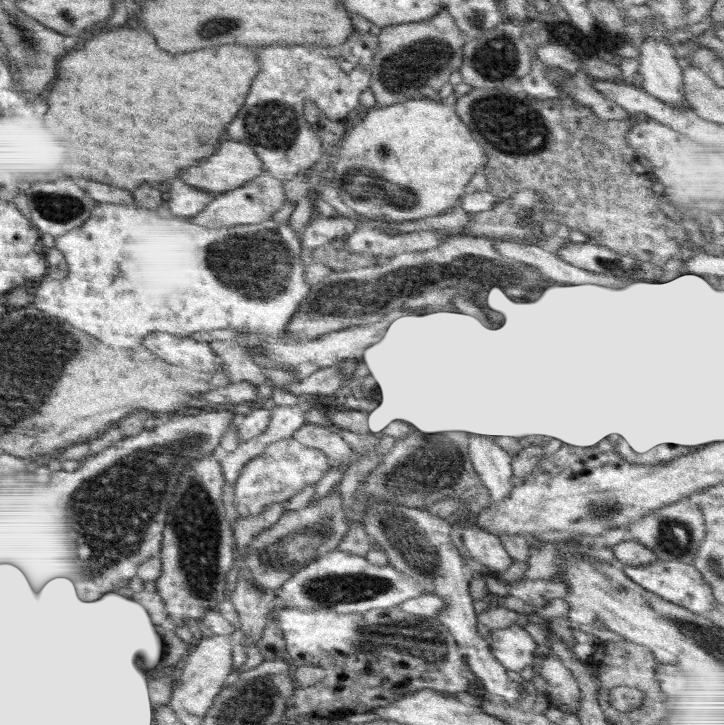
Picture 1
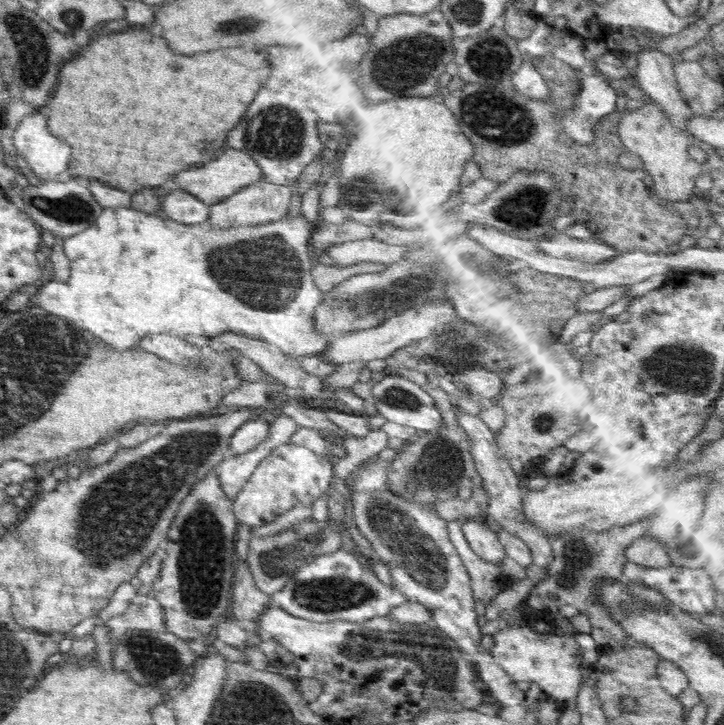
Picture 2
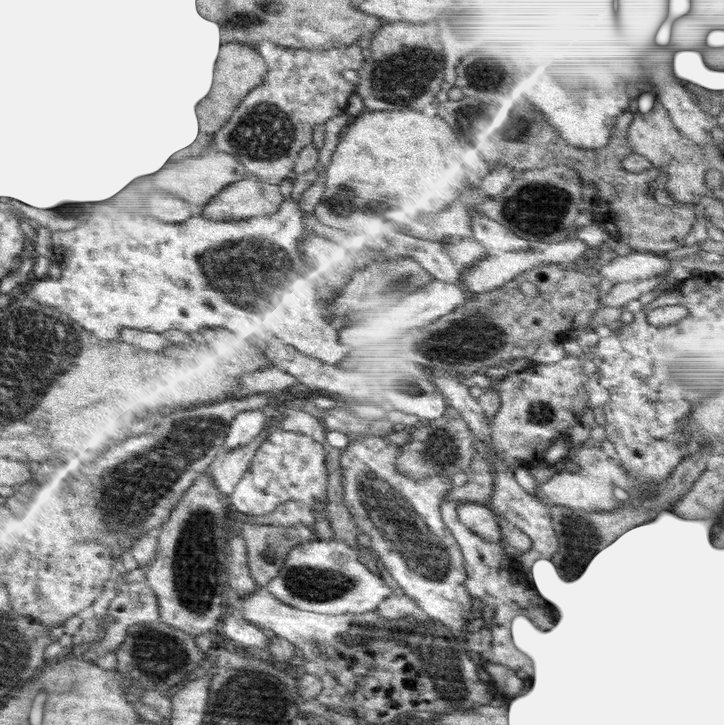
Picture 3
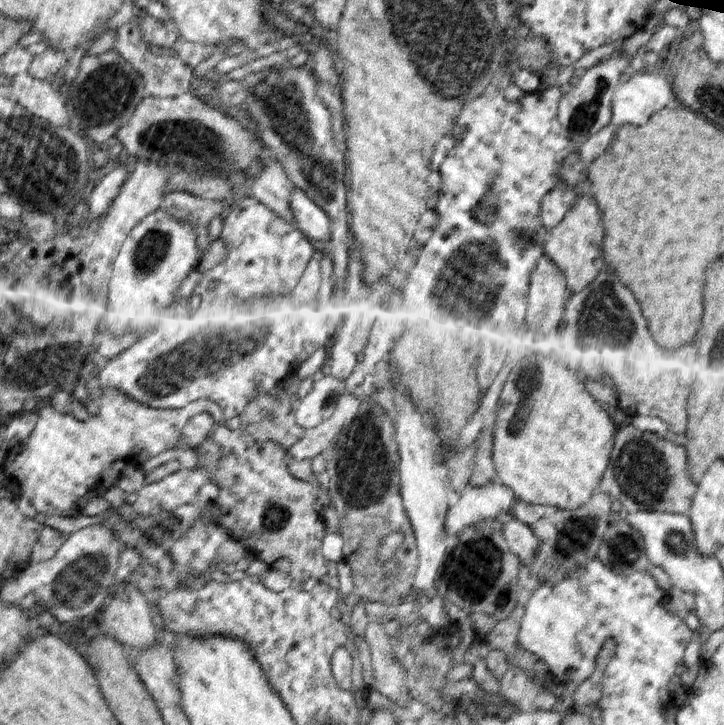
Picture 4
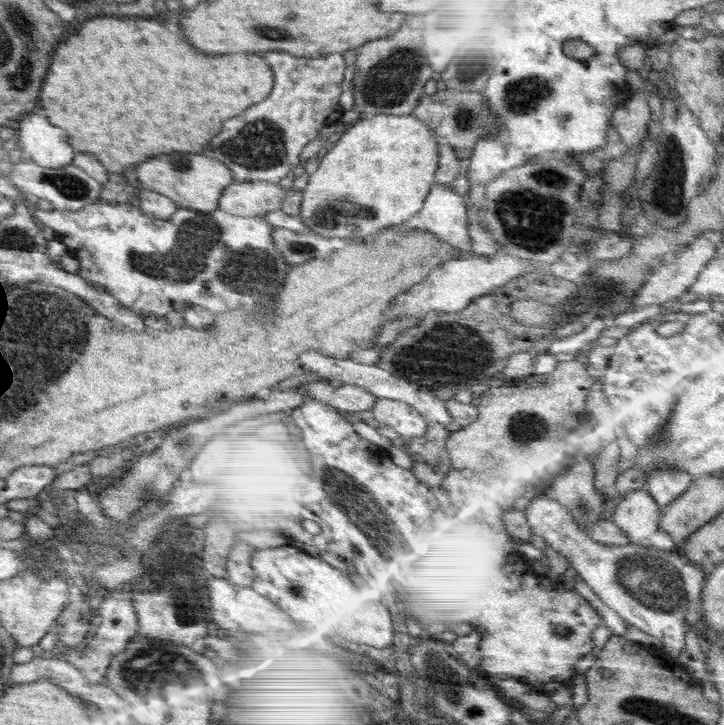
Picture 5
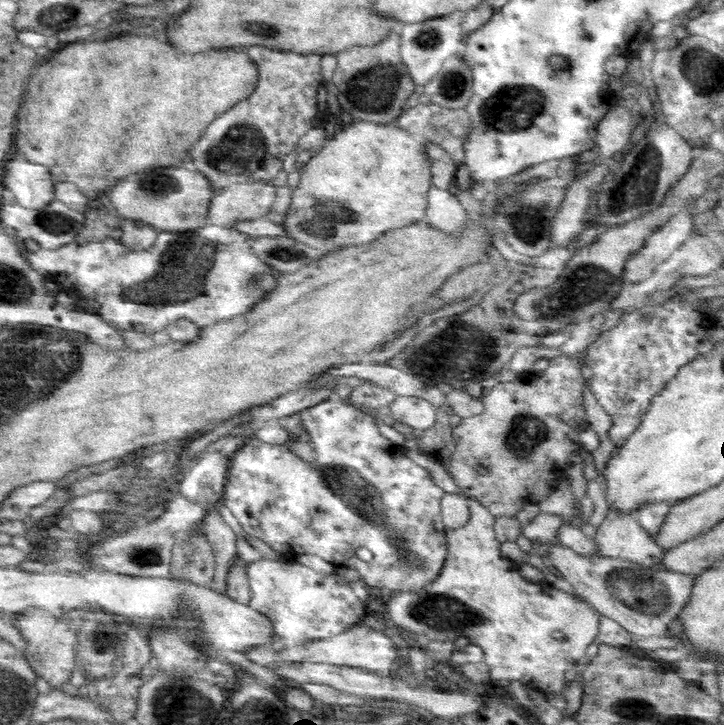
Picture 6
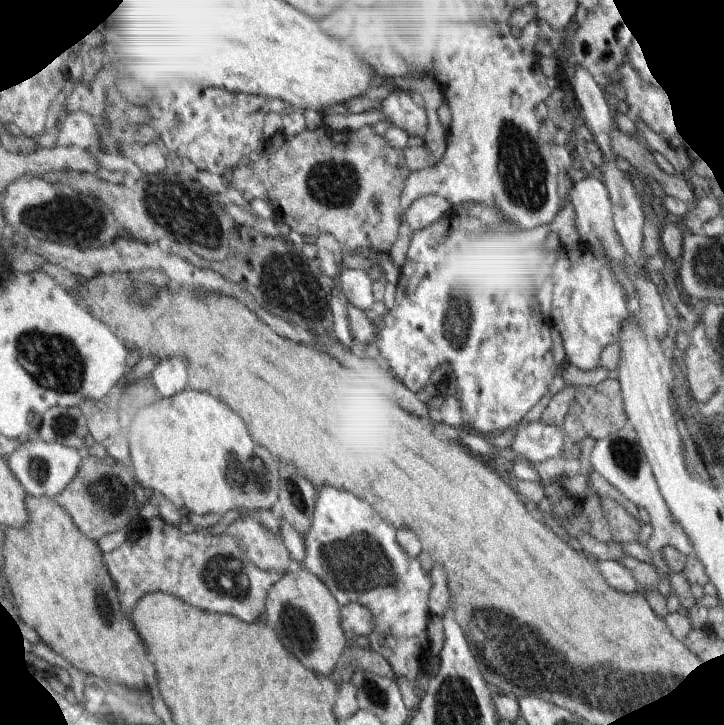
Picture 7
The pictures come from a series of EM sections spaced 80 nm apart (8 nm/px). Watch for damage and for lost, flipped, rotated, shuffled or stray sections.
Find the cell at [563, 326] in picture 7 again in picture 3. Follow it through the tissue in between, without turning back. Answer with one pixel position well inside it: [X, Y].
[322, 577]

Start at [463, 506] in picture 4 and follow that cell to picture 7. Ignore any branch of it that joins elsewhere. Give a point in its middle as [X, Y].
[170, 376]

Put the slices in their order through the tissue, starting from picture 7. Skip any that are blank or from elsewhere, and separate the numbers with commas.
7, 6, 5, 4, 3, 2, 1

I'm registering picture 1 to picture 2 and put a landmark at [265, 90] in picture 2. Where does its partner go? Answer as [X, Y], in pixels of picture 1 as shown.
[260, 84]

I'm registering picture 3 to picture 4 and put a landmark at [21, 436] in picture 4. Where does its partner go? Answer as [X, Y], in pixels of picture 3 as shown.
[517, 679]

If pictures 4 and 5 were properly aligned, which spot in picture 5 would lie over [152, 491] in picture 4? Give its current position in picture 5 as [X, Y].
[546, 538]

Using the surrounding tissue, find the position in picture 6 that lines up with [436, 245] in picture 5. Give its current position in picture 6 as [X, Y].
[446, 249]

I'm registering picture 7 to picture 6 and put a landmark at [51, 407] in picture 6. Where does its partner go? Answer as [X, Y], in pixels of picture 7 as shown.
[540, 609]

